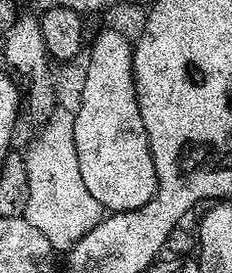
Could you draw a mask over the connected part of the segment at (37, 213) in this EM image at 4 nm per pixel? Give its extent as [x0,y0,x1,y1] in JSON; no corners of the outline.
[24,109,104,253]

